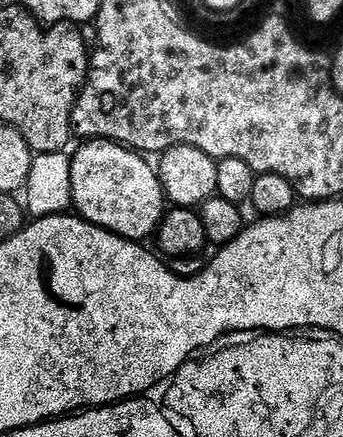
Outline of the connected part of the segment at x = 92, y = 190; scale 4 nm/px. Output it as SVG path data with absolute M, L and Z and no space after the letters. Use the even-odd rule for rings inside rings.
M89 139L76 154L71 157L70 186L72 187L72 203L75 215L85 220L87 224L93 224L96 228L102 228L119 236L121 240L144 242L160 227L161 220L166 215L166 201L164 191L160 185L160 178L155 167L147 164L141 153L133 152L125 148L123 144L113 144L111 140Z

